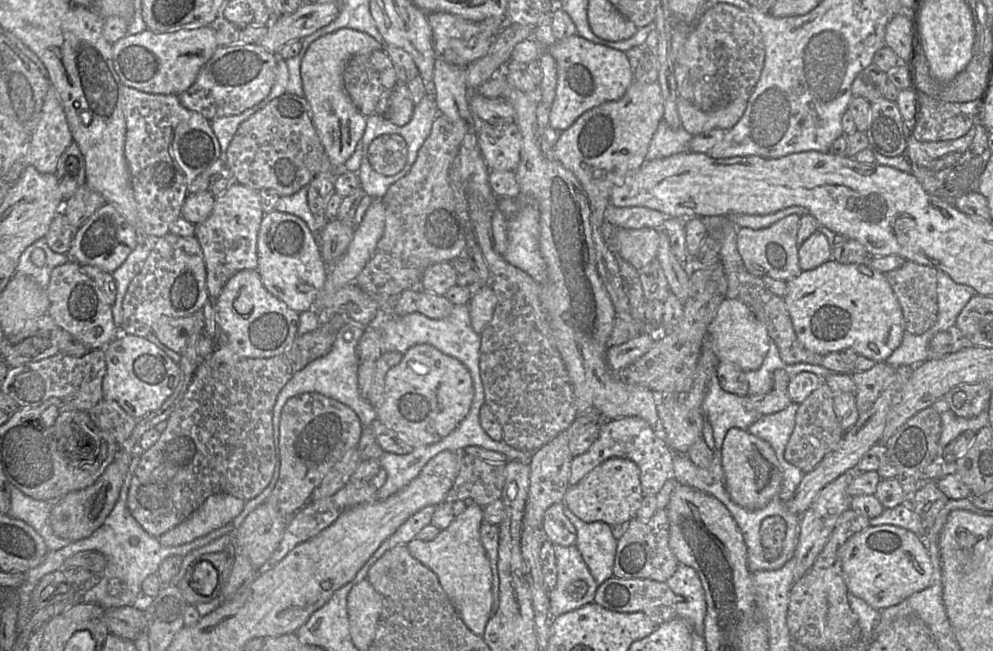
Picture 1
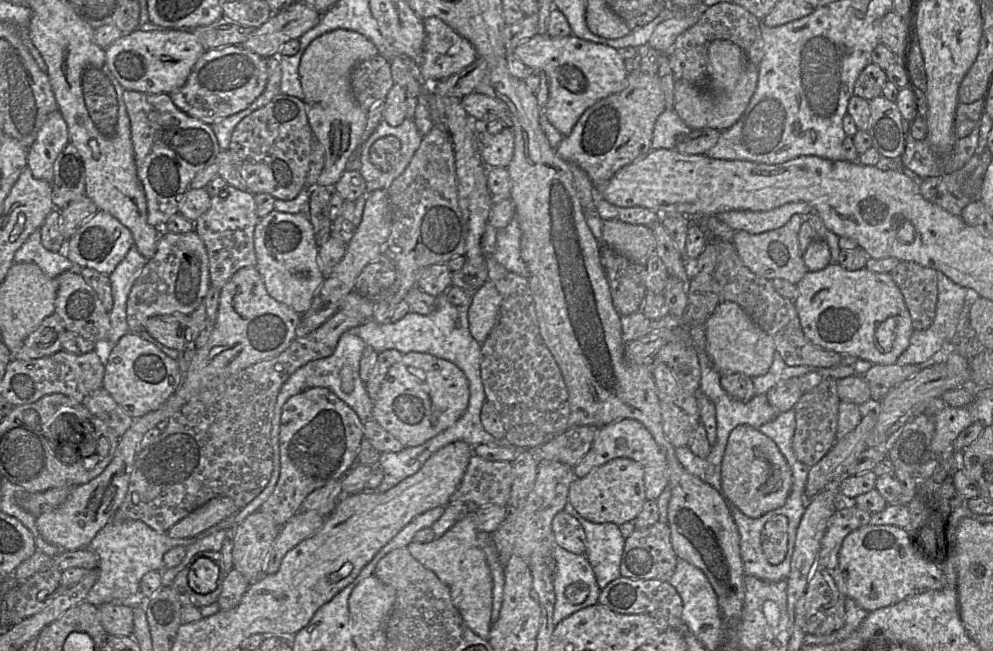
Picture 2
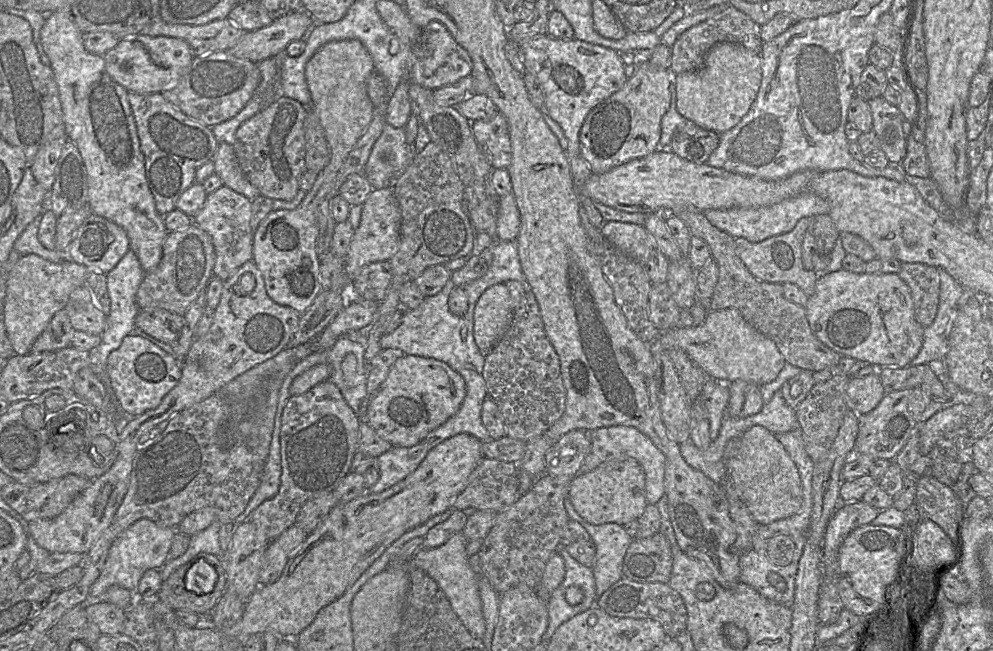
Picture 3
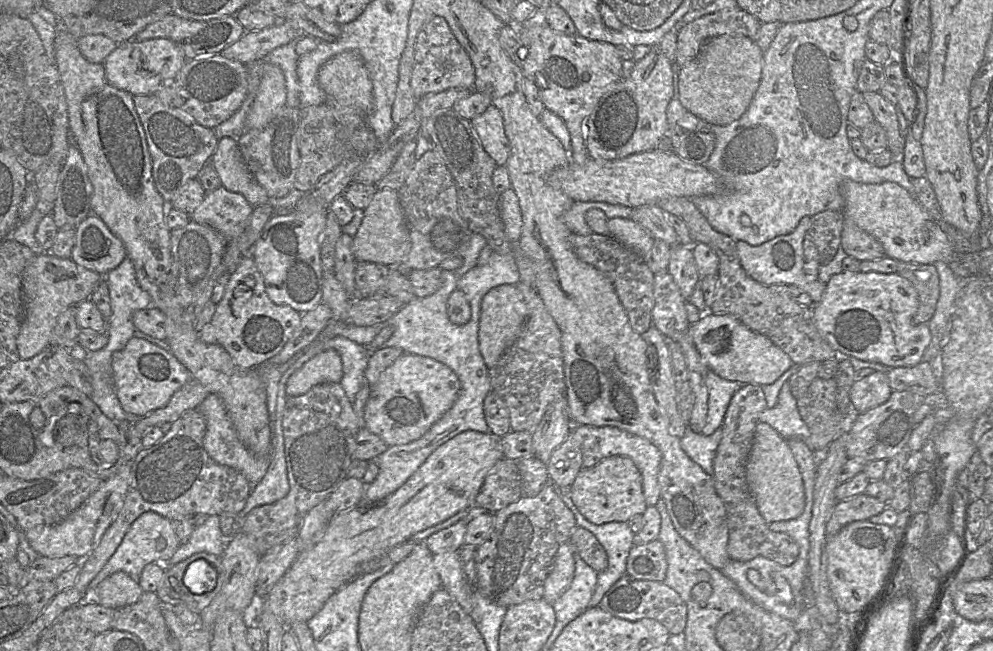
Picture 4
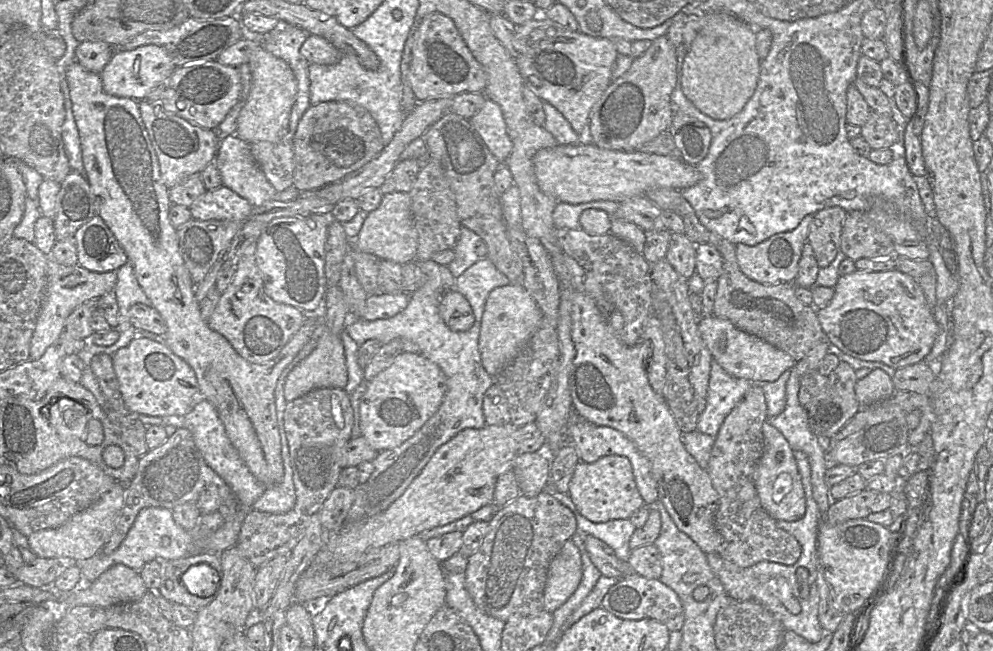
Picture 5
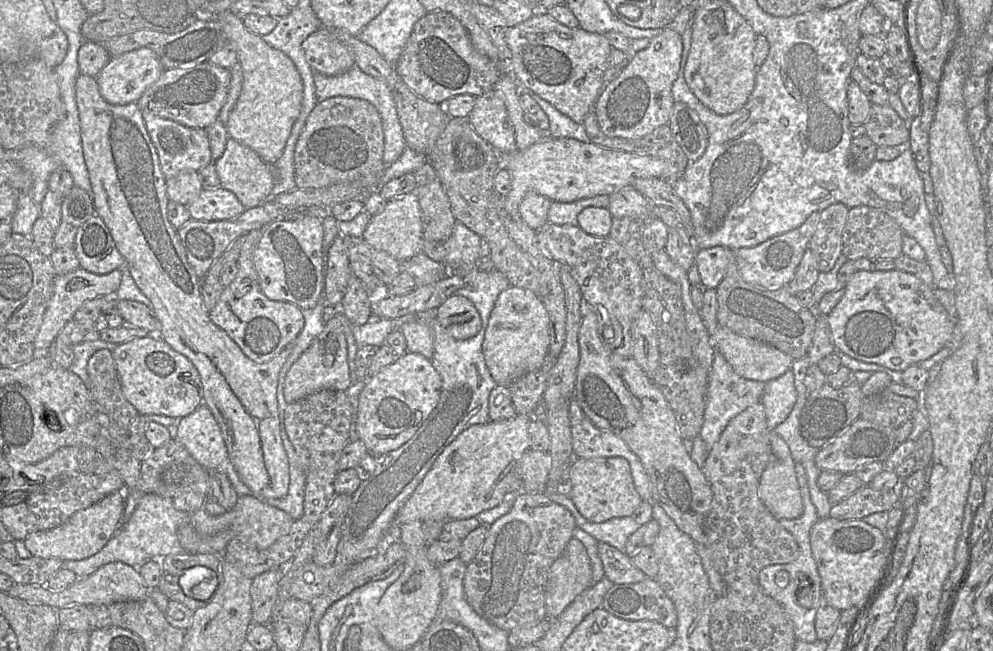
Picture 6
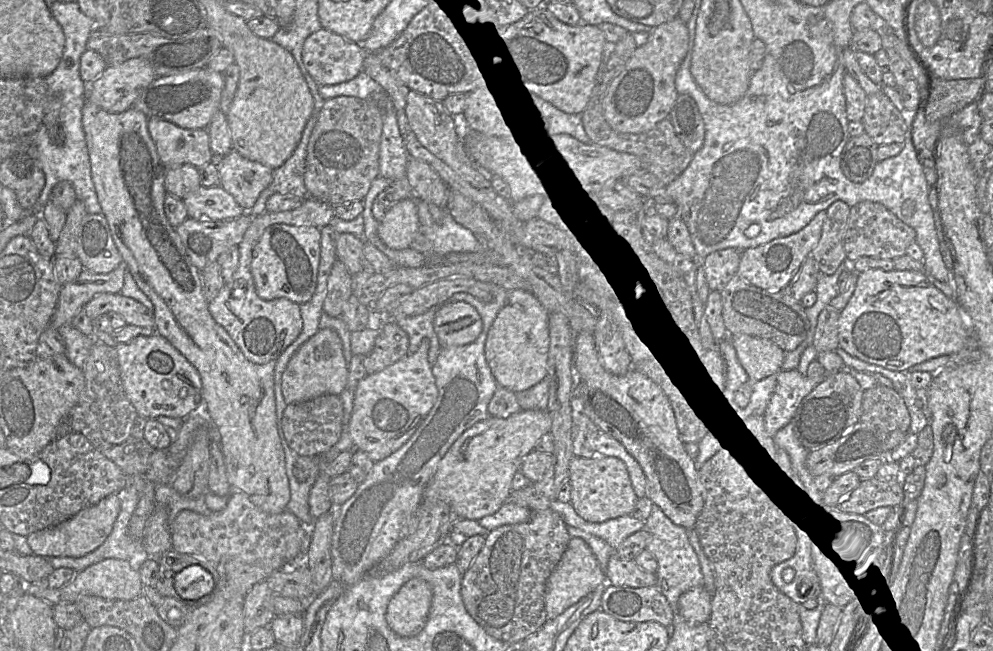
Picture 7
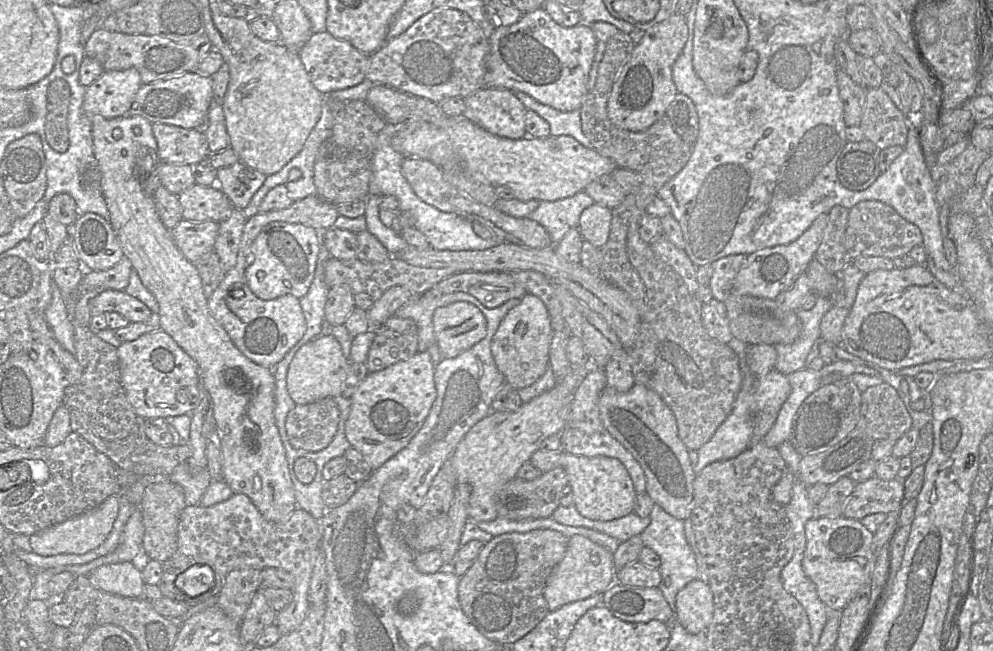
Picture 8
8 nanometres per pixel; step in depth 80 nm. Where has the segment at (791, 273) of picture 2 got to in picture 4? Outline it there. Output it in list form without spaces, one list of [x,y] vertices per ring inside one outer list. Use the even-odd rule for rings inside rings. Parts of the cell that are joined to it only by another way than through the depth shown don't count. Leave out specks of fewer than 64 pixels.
[[[805,216],[791,233],[776,236],[757,246],[751,246],[745,241],[738,240],[736,241],[736,251],[742,268],[755,281],[764,285],[795,285],[808,293],[813,304],[816,304],[822,298],[825,284],[820,282],[817,276],[809,276],[803,271],[802,245],[810,222],[811,216]]]

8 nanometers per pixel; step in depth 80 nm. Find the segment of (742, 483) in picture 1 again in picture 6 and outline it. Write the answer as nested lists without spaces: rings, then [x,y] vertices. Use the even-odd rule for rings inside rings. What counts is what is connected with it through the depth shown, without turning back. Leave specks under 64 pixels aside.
[[[770,430],[771,457],[764,469],[758,486],[759,498],[777,519],[795,519],[803,512],[803,502],[795,473],[795,461],[786,442]]]

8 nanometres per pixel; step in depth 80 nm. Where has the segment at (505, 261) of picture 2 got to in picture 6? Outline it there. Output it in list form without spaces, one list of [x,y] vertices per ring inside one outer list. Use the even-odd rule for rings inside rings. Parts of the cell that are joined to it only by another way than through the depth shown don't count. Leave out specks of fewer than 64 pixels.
[[[476,266],[468,272],[464,272],[463,278],[465,285],[455,294],[470,300],[477,311],[479,303],[484,302],[489,306],[499,290],[505,290],[511,285],[508,278],[495,268],[481,269]]]

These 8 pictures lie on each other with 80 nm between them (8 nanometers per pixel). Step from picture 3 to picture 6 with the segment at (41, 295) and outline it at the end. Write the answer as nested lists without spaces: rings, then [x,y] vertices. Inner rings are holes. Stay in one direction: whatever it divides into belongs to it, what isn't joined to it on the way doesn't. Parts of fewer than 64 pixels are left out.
[[[81,267],[63,275],[56,275],[53,283],[53,293],[43,316],[42,325],[34,343],[33,358],[39,358],[48,353],[48,349],[60,334],[75,312],[87,301],[100,296],[114,296],[120,286],[121,270],[115,269],[104,275],[89,272]]]

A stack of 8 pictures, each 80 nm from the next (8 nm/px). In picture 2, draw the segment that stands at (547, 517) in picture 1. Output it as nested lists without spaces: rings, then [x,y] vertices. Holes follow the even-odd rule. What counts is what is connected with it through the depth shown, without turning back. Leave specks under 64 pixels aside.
[[[565,510],[552,520],[555,543],[575,554],[585,554],[586,534],[580,522]]]

